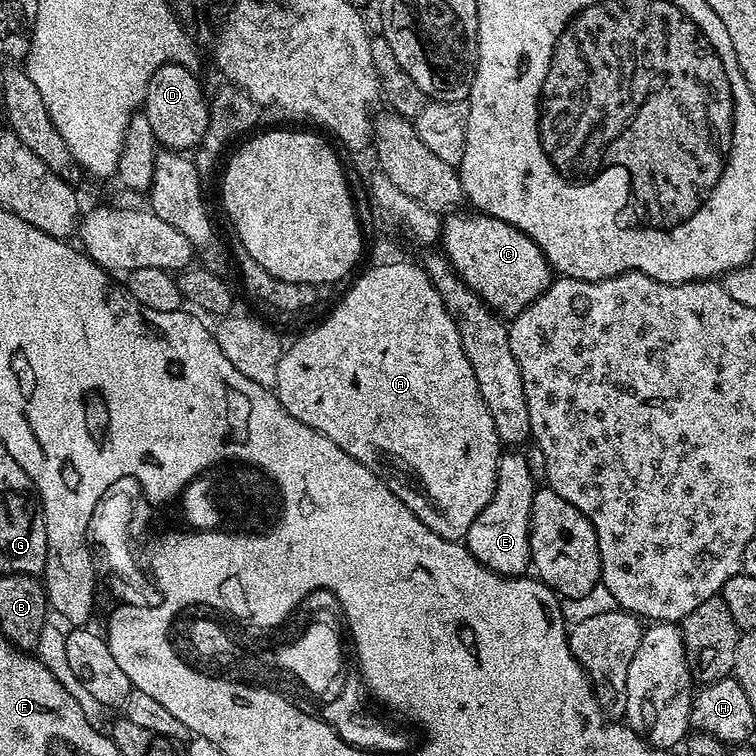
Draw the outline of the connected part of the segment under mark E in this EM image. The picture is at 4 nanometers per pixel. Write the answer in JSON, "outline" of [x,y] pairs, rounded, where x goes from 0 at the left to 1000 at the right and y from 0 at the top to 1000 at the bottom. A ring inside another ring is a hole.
{"outline":[[[672,595],[663,602],[656,619],[653,653],[638,680],[622,696],[616,710],[616,722],[632,745],[642,746],[649,757],[676,763],[694,761],[705,745],[704,688],[712,639],[697,606],[688,598],[692,597]]]}

